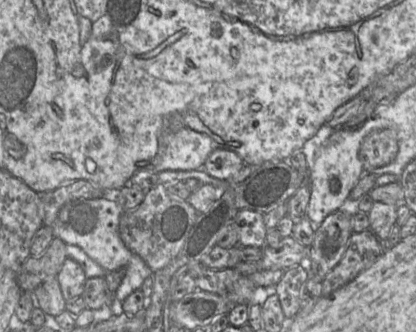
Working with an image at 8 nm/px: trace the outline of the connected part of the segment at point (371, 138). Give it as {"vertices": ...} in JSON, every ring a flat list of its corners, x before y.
{"vertices":[[379,129,369,133,363,139,359,149,359,159,364,172,391,163,396,158,398,149,395,131]]}

